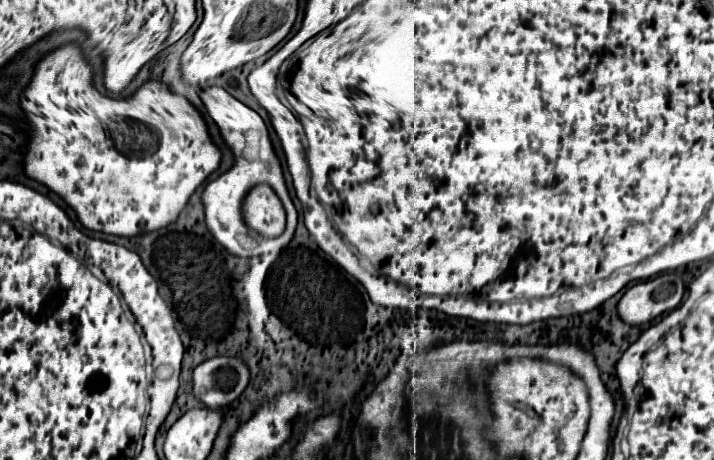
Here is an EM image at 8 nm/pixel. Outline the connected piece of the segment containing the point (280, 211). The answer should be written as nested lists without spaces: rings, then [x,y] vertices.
[[[268,185],[254,187],[244,199],[246,223],[264,237],[278,237],[286,225],[286,213]]]

